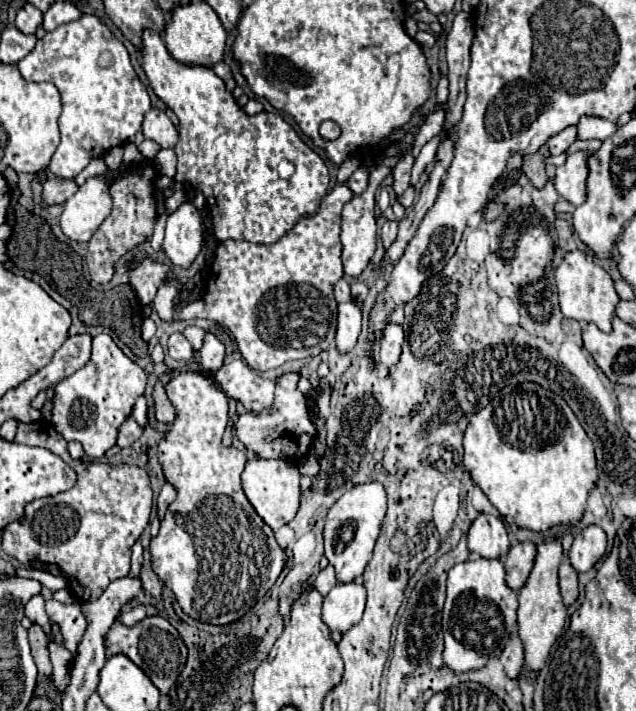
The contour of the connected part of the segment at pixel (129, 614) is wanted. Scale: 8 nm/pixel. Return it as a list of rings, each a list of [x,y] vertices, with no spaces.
[[[138,605],[133,608],[131,611],[127,611],[121,615],[121,621],[125,623],[125,625],[132,627],[135,623],[143,620],[147,616],[146,608],[144,605]]]

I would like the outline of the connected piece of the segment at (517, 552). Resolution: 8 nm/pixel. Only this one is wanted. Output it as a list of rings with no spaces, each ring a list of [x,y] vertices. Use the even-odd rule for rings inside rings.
[[[515,543],[511,545],[507,557],[503,559],[503,565],[505,565],[505,583],[507,587],[511,587],[515,593],[525,585],[531,569],[533,569],[533,563],[535,563],[535,545],[533,543]]]

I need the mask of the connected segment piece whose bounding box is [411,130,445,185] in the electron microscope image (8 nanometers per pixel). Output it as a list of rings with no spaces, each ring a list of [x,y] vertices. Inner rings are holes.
[[[442,130],[437,136],[424,145],[415,159],[411,171],[411,185],[414,185],[419,180],[426,166],[433,160],[441,139],[441,133],[445,133],[445,131]]]

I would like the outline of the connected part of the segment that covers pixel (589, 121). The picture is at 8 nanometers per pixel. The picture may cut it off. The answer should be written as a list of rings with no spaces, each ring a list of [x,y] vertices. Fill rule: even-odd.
[[[583,117],[579,121],[579,139],[607,139],[617,131],[617,125],[601,117]]]

